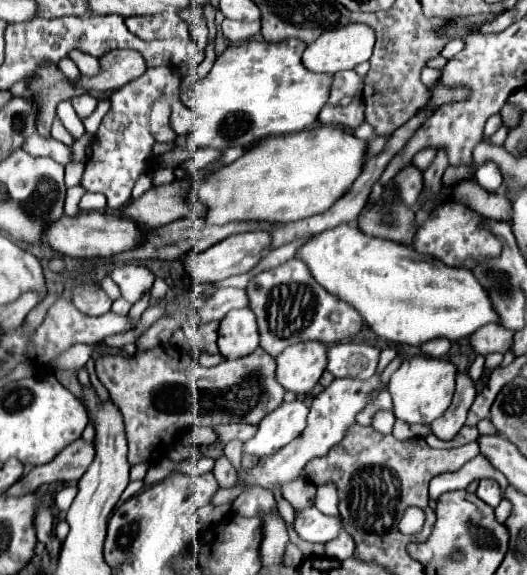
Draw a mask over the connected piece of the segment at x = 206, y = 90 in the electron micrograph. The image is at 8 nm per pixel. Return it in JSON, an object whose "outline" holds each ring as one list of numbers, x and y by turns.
{"outline":[[225,19,221,31,231,45,227,45,227,49,215,59,207,77,183,95,183,103,195,113,197,119,197,127,189,133,185,143,187,155,191,155,191,149,195,151,197,147,215,147,197,149,189,161,195,171,215,163,227,147,249,147,267,135,297,133,311,127,317,121,321,107,327,103,331,75,307,73,301,63,301,55,307,45,297,39,285,39,279,43,251,39,259,35,259,29,261,23]]}

